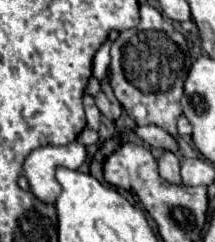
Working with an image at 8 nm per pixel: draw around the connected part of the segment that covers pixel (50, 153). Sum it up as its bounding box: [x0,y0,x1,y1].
[23,142,85,204]

